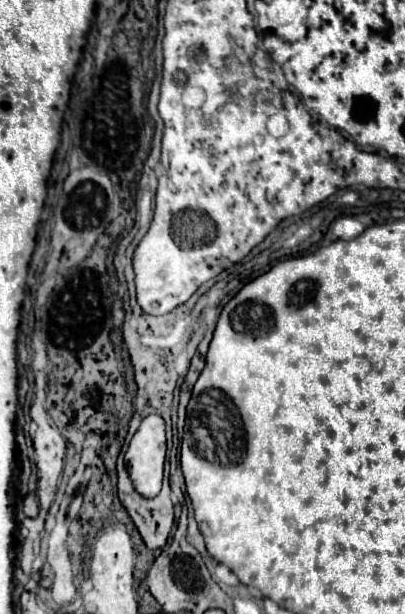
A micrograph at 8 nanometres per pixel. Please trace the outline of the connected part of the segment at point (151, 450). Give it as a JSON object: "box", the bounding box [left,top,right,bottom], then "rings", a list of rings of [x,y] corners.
{"box":[126,413,166,497],"rings":[[[154,413],[148,415],[126,451],[126,467],[136,491],[144,497],[156,497],[162,485],[166,457],[166,423]]]}

